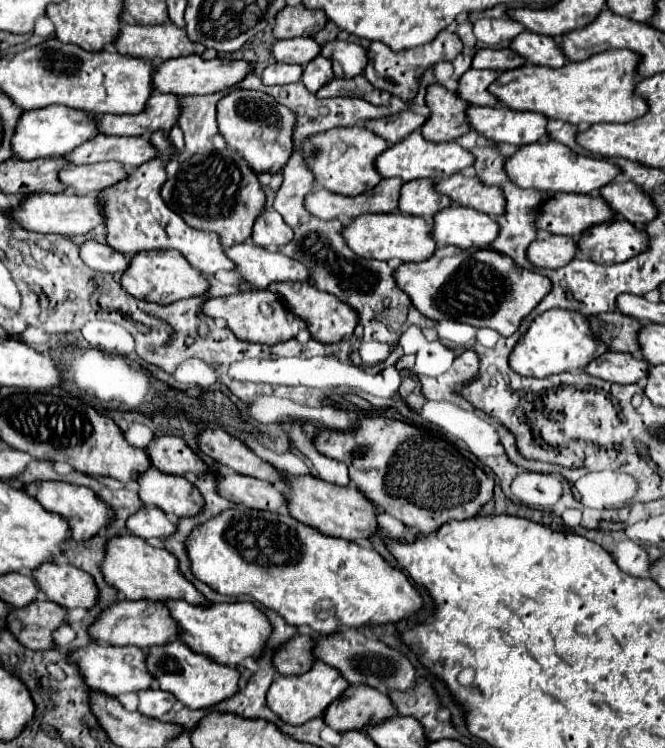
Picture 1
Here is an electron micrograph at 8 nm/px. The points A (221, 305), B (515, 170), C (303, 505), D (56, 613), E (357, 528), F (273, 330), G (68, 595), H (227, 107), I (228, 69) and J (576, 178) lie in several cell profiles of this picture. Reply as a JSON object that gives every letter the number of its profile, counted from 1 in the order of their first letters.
{"A":1,"B":2,"C":3,"D":4,"E":3,"F":1,"G":5,"H":6,"I":7,"J":2}

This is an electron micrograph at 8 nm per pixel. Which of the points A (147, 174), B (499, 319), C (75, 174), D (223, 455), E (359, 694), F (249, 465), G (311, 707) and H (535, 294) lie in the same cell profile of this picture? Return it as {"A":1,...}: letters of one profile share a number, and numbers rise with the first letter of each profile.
{"A":1,"B":2,"C":3,"D":4,"E":5,"F":4,"G":6,"H":2}

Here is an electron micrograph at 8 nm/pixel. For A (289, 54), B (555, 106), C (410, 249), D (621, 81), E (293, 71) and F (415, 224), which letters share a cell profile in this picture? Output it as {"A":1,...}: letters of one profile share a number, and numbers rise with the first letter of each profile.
{"A":1,"B":2,"C":3,"D":2,"E":4,"F":3}

